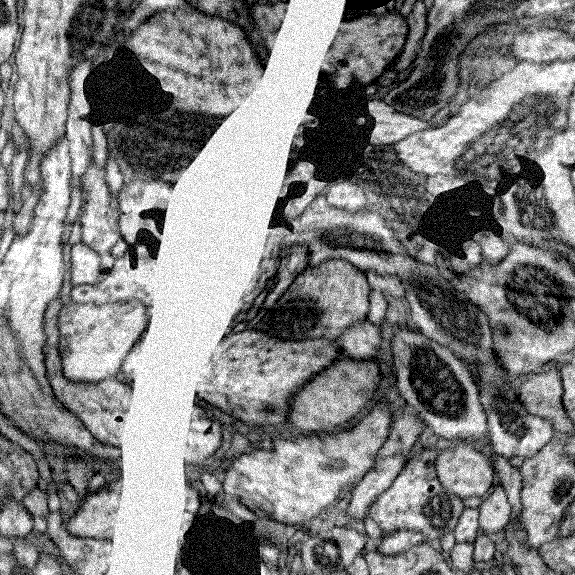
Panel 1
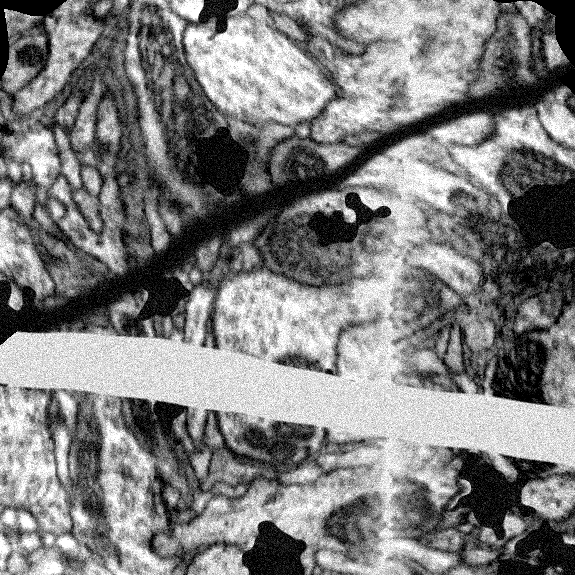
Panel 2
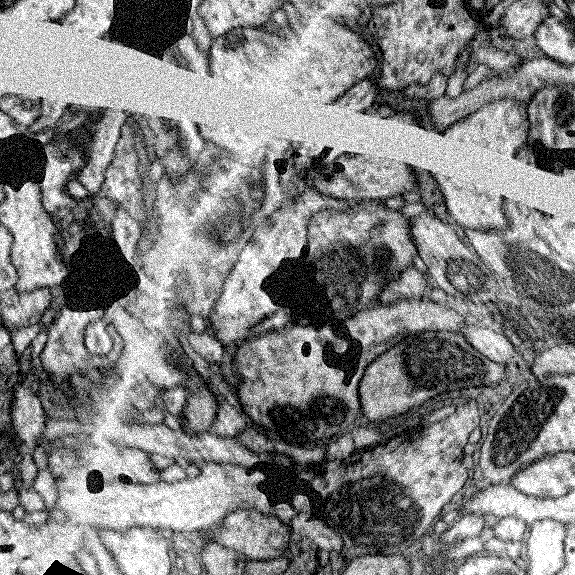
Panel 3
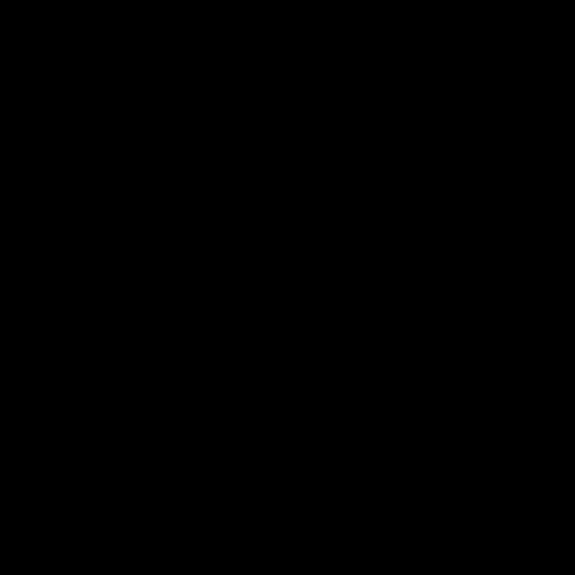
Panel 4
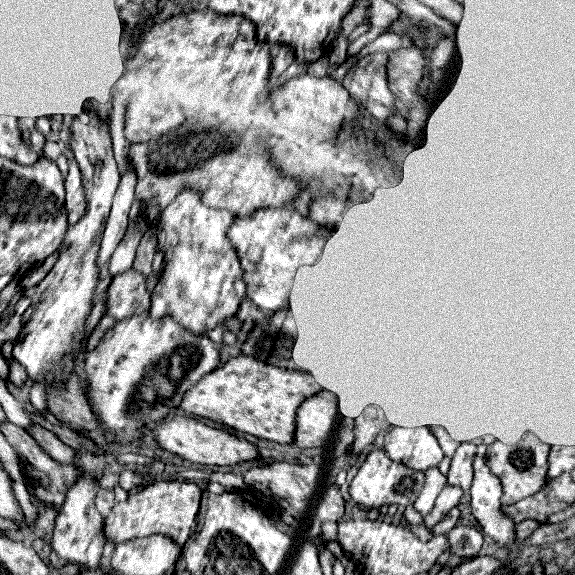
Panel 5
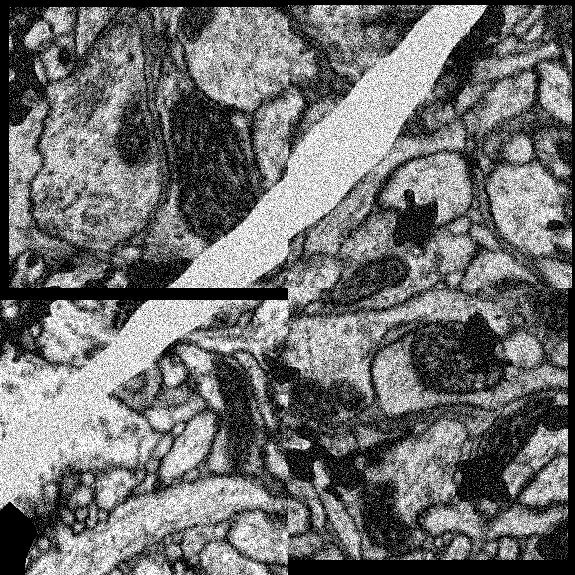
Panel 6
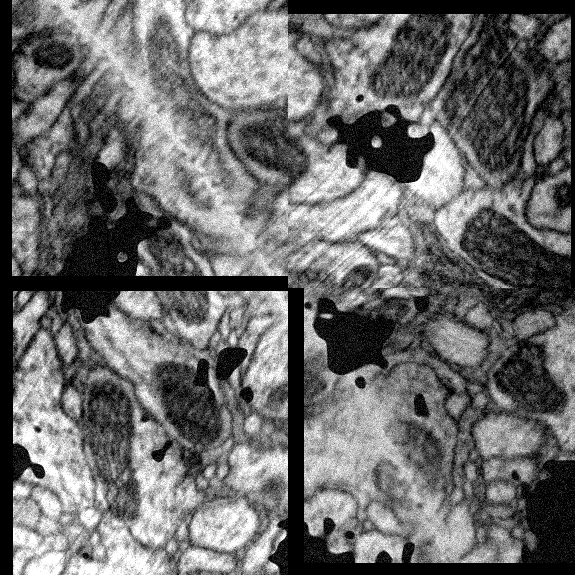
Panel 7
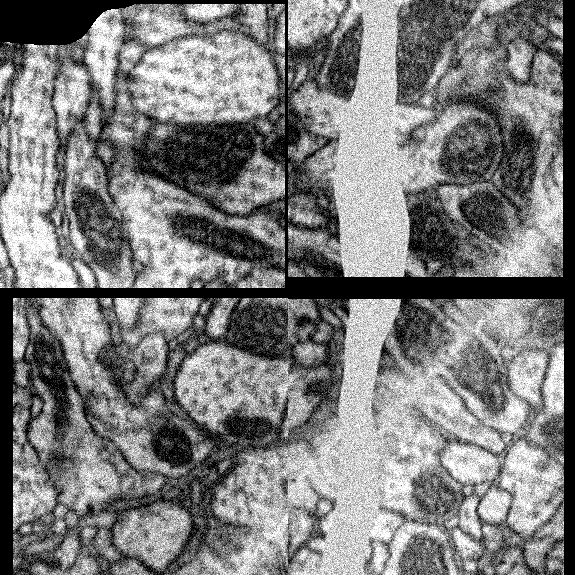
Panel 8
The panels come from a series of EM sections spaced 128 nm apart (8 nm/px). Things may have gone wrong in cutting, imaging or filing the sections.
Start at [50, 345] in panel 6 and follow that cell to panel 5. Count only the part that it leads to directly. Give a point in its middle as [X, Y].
[127, 296]

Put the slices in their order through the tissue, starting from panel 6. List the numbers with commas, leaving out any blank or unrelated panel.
6, 3, 2, 7, 8, 1, 5

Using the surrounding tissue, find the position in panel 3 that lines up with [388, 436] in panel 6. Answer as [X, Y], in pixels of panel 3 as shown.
[381, 439]

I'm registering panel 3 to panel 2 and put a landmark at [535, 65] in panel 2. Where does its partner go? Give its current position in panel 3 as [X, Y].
[522, 17]

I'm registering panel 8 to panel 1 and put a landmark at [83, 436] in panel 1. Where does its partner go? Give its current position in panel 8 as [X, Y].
[112, 457]

